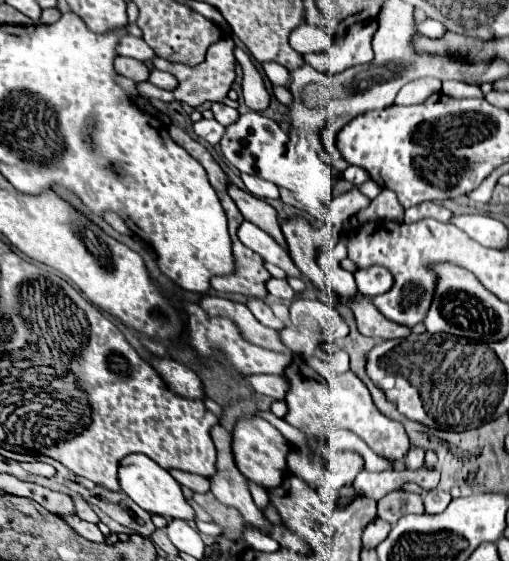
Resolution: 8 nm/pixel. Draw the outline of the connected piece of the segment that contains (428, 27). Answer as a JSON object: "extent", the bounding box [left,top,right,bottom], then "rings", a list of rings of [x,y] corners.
{"extent":[418,19,448,39],"rings":[[[426,19],[426,21],[418,23],[418,29],[420,29],[426,37],[430,37],[430,39],[438,39],[438,37],[442,37],[442,33],[446,33],[446,31],[448,31],[442,23],[432,21],[432,19]]]}

